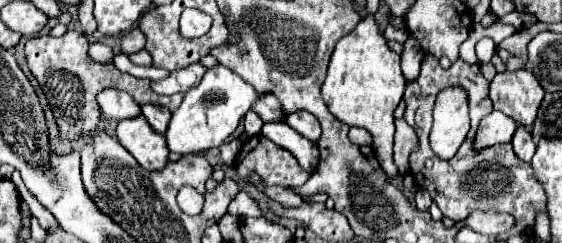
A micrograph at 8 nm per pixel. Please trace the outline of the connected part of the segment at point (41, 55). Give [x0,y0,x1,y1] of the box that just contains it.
[25,30,183,142]

